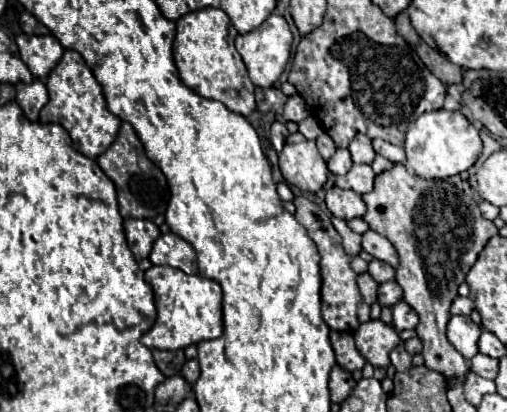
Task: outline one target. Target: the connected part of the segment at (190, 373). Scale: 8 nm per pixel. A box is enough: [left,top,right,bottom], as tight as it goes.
[181,360,199,384]

